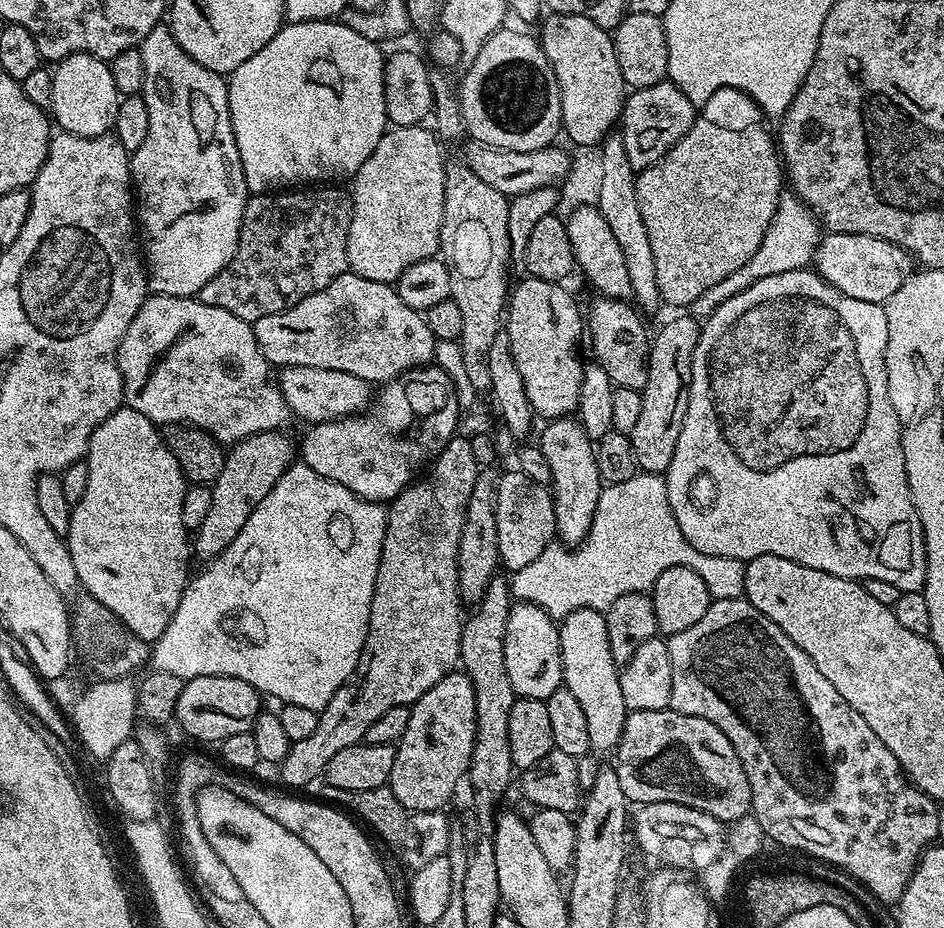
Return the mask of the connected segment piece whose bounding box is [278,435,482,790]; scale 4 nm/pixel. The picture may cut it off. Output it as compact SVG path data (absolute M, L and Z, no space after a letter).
M454 435L436 455L427 471L407 488L403 488L395 500L387 505L384 549L380 555L374 598L370 602L368 633L362 654L358 658L356 675L341 686L338 694L330 698L330 702L326 702L324 709L319 712L318 727L314 734L310 734L310 738L302 738L302 742L292 742L286 758L278 766L280 780L288 790L300 790L296 788L304 788L315 780L319 781L330 758L346 750L346 746L361 743L369 726L378 722L378 718L382 718L386 710L407 708L415 704L418 698L422 698L422 694L426 694L426 690L430 690L430 686L442 682L446 674L457 671L460 664L460 639L464 629L462 615L460 616L462 601L458 590L458 542L462 538L466 506L481 471L482 468L474 460L470 439Z

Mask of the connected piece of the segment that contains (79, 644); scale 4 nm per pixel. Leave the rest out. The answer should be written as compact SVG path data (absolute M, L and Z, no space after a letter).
M84 594L76 602L76 608L74 604L70 612L74 646L79 659L81 656L88 663L93 677L101 680L123 680L131 677L131 672L138 671L143 664L149 663L149 641L138 638L138 634L131 632L113 612L106 610L106 606L98 602L98 598Z

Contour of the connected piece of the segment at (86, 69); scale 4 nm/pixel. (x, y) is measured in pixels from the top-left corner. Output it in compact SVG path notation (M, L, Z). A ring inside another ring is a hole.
M85 52L70 54L55 65L52 77L54 78L54 102L50 109L50 116L59 131L69 132L82 138L94 138L109 135L115 129L116 115L122 97L118 86L114 86L114 74L109 61L99 60Z

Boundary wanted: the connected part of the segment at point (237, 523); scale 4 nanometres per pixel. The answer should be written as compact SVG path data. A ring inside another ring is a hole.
M277 430L252 435L233 445L225 455L222 473L219 474L212 489L212 505L200 528L195 529L192 538L193 553L211 562L220 556L223 550L238 536L250 514L257 508L262 499L270 494L270 490L286 474L286 470L297 459L298 448L287 436L287 431Z

